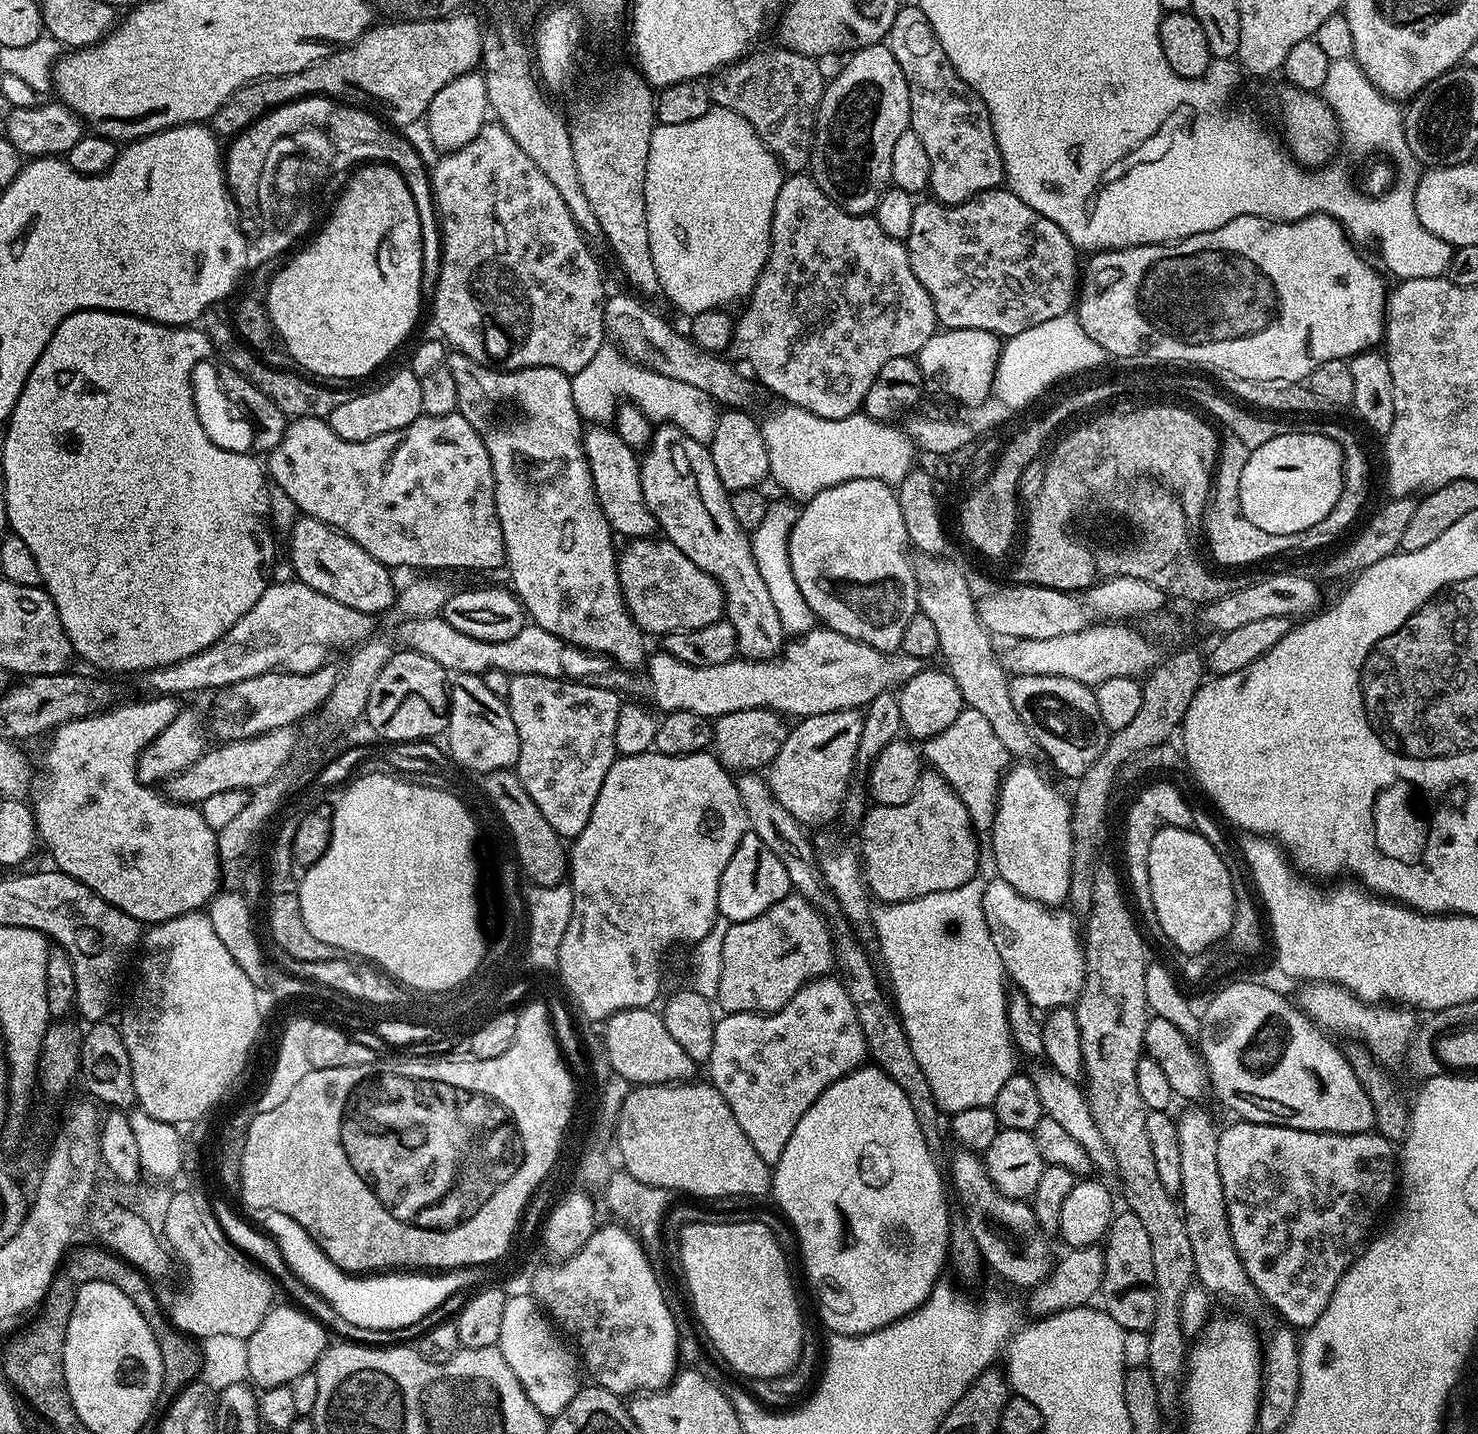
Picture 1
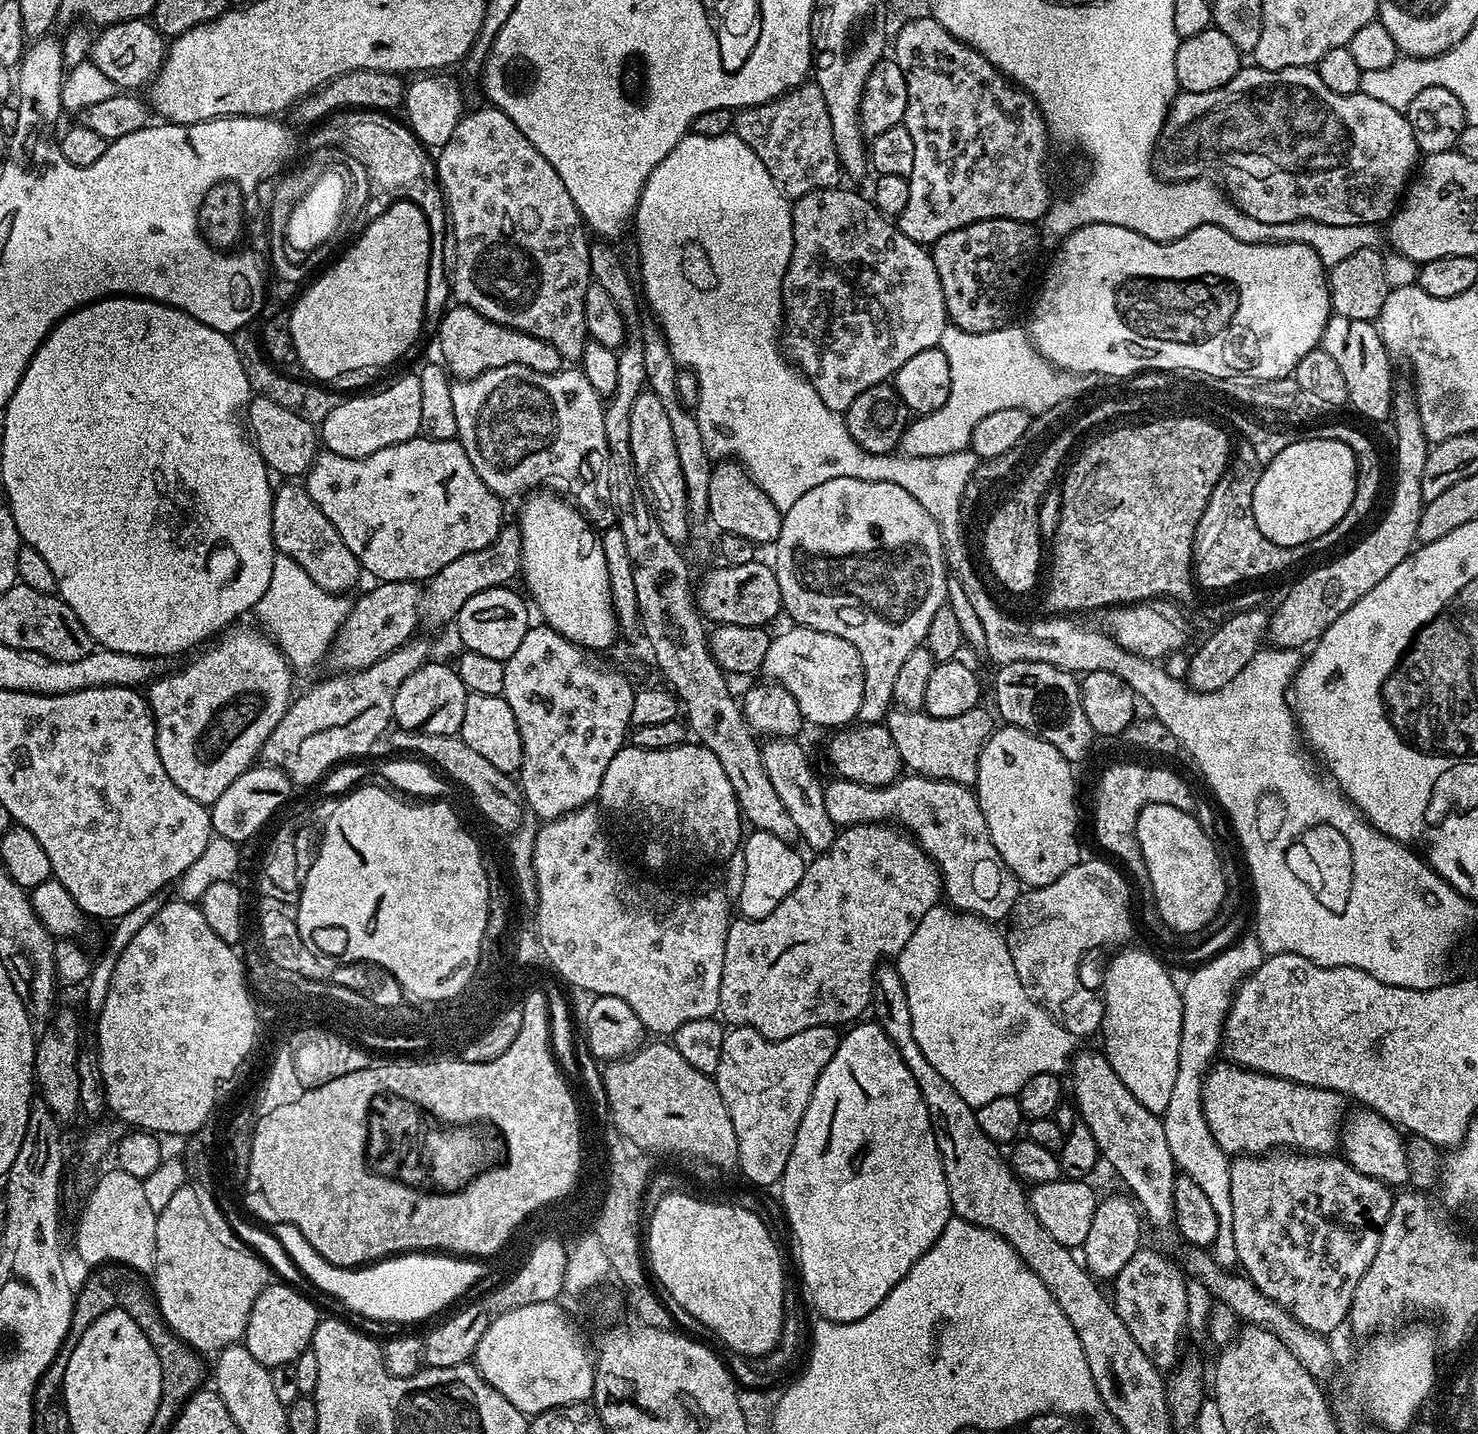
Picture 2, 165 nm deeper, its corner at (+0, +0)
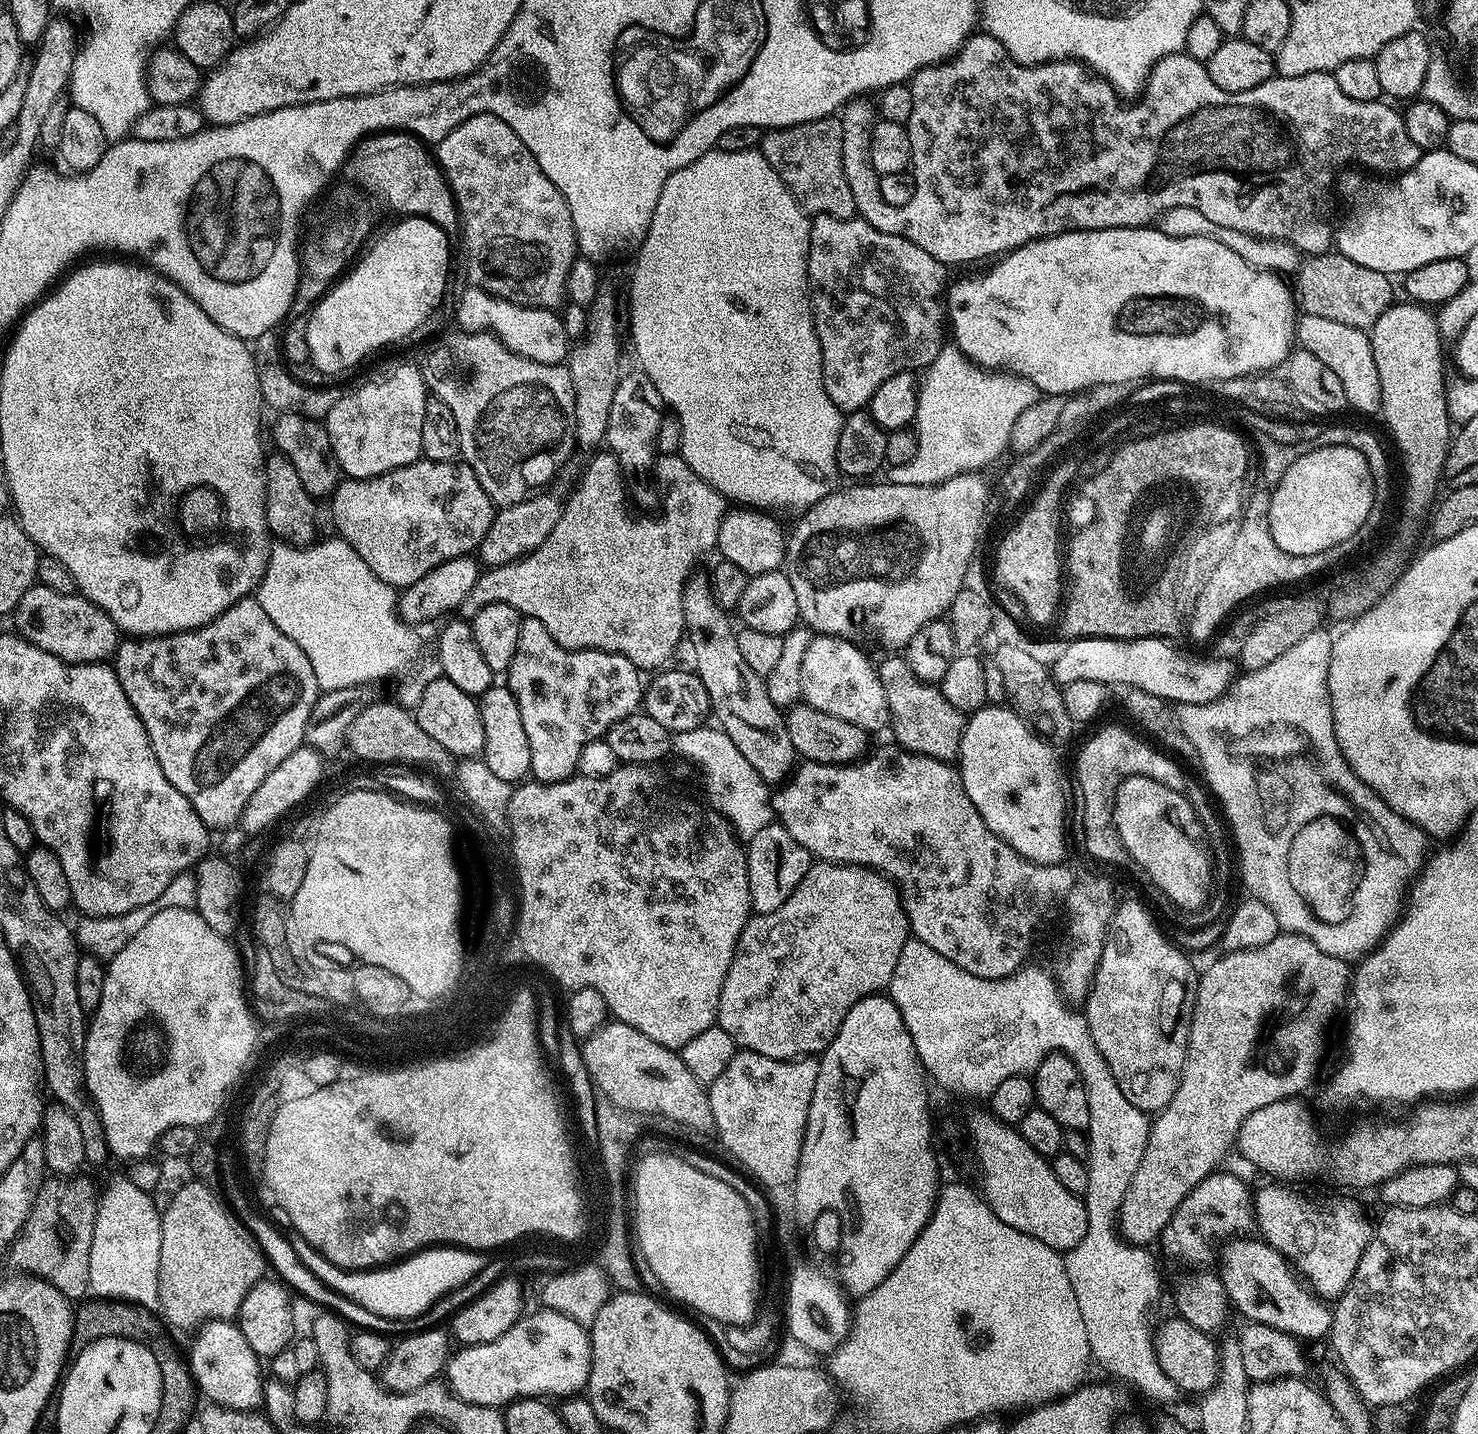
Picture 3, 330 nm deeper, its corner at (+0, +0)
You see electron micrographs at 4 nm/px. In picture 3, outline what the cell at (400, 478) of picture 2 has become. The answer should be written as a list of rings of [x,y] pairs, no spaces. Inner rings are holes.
[[[421,458],[372,480],[341,479],[330,503],[339,539],[346,541],[382,582],[397,590],[409,588],[418,578],[442,566],[442,562],[475,553],[486,530],[490,530],[494,515],[492,499],[482,490],[472,467],[456,460],[434,462]]]

